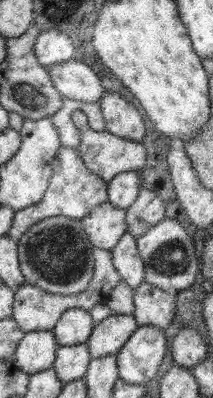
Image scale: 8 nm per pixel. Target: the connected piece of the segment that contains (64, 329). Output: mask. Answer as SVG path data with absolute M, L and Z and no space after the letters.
M80 309L65 310L50 330L55 342L61 346L73 346L84 343L91 334L94 323L89 312Z

